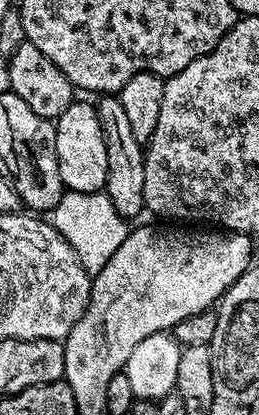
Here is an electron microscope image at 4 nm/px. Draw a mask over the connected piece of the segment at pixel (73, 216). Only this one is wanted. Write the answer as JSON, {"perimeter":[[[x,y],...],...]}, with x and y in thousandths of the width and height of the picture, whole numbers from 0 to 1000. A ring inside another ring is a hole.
{"perimeter":[[[247,460],[189,520],[193,537],[266,583],[266,593],[297,612],[313,641],[344,658],[375,658],[452,612],[452,593],[483,583],[498,557],[494,533],[452,506],[436,506],[436,487],[421,487],[409,460],[278,463]]]}

